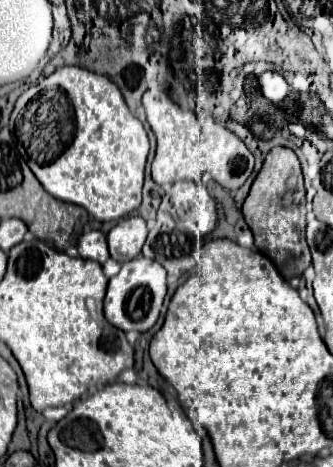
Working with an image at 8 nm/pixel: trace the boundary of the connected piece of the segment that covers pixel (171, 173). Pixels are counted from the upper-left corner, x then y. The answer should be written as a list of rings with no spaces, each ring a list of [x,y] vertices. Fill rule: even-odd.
[[[149,89],[143,95],[143,107],[157,137],[157,153],[151,169],[157,185],[171,185],[175,181],[201,181],[203,173],[211,173],[221,187],[231,191],[239,189],[247,181],[255,163],[251,151],[235,133],[215,123],[213,117],[205,115],[199,119],[195,111],[179,107],[161,89]]]

